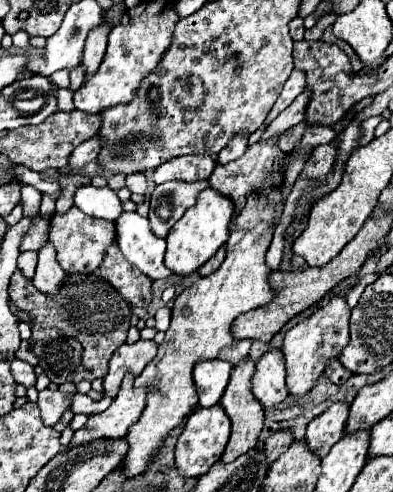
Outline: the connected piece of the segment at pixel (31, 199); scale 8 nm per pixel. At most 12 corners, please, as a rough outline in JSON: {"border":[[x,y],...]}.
{"border":[[21,188],[23,216],[40,214],[42,193]]}

